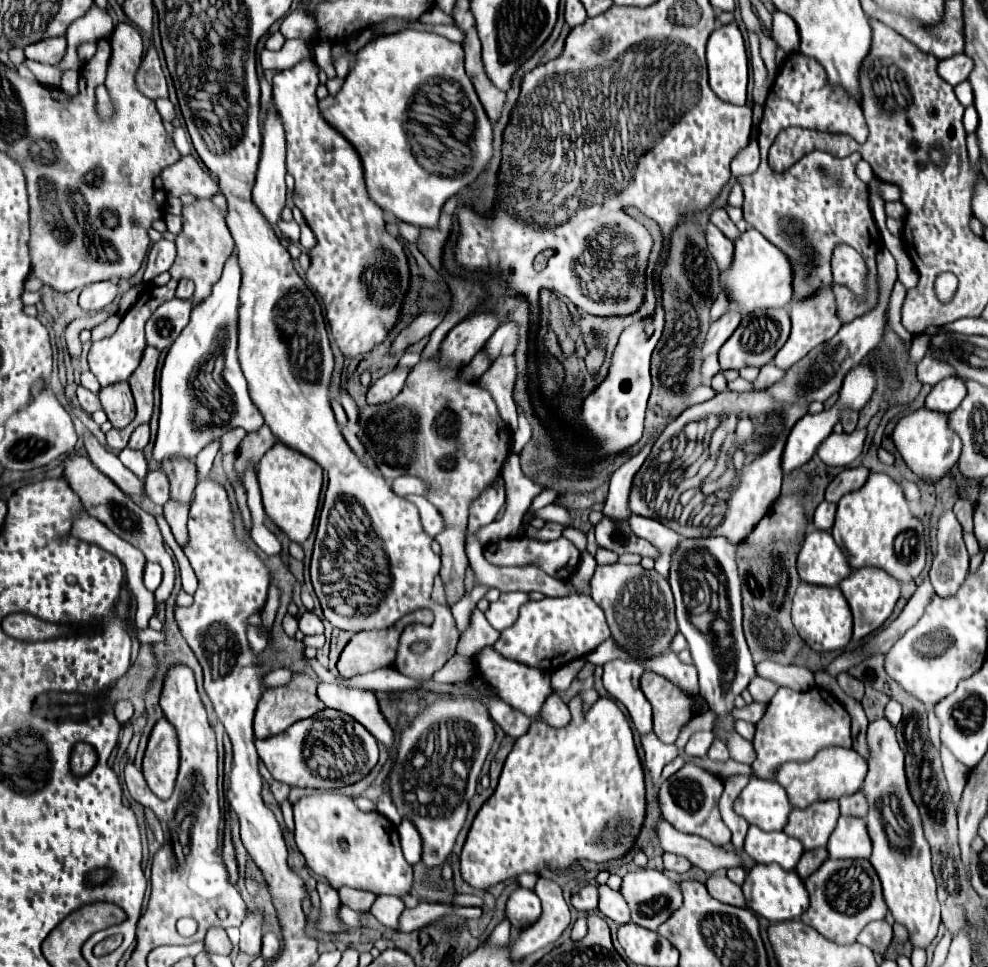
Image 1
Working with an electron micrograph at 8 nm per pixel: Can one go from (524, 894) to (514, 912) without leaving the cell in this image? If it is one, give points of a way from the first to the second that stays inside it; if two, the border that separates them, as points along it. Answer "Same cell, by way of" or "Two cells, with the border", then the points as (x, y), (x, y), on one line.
Same cell, by way of (520, 903)

